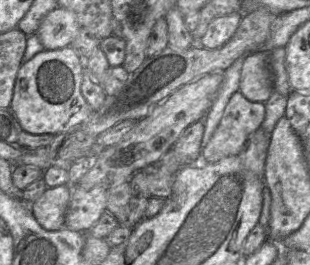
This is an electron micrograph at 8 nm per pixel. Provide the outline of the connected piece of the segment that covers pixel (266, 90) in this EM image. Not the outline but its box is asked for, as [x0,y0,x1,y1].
[239,52,273,103]

